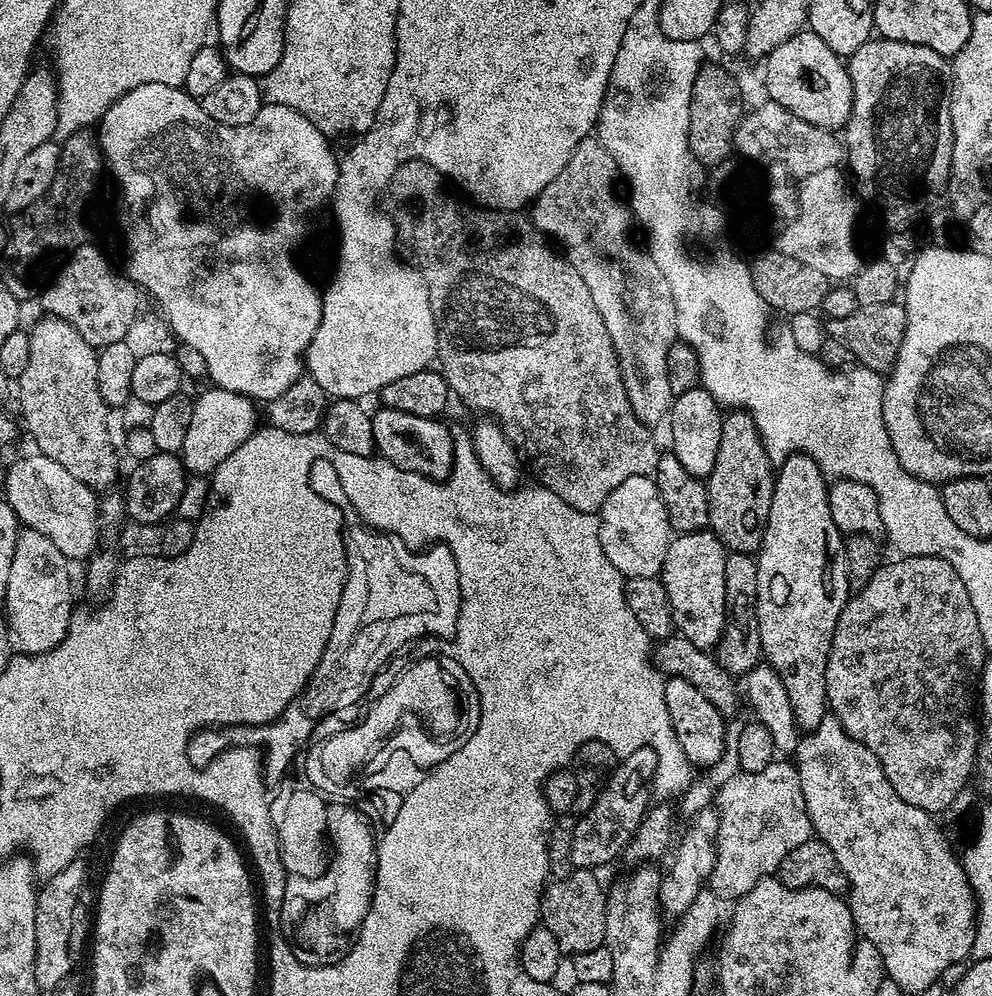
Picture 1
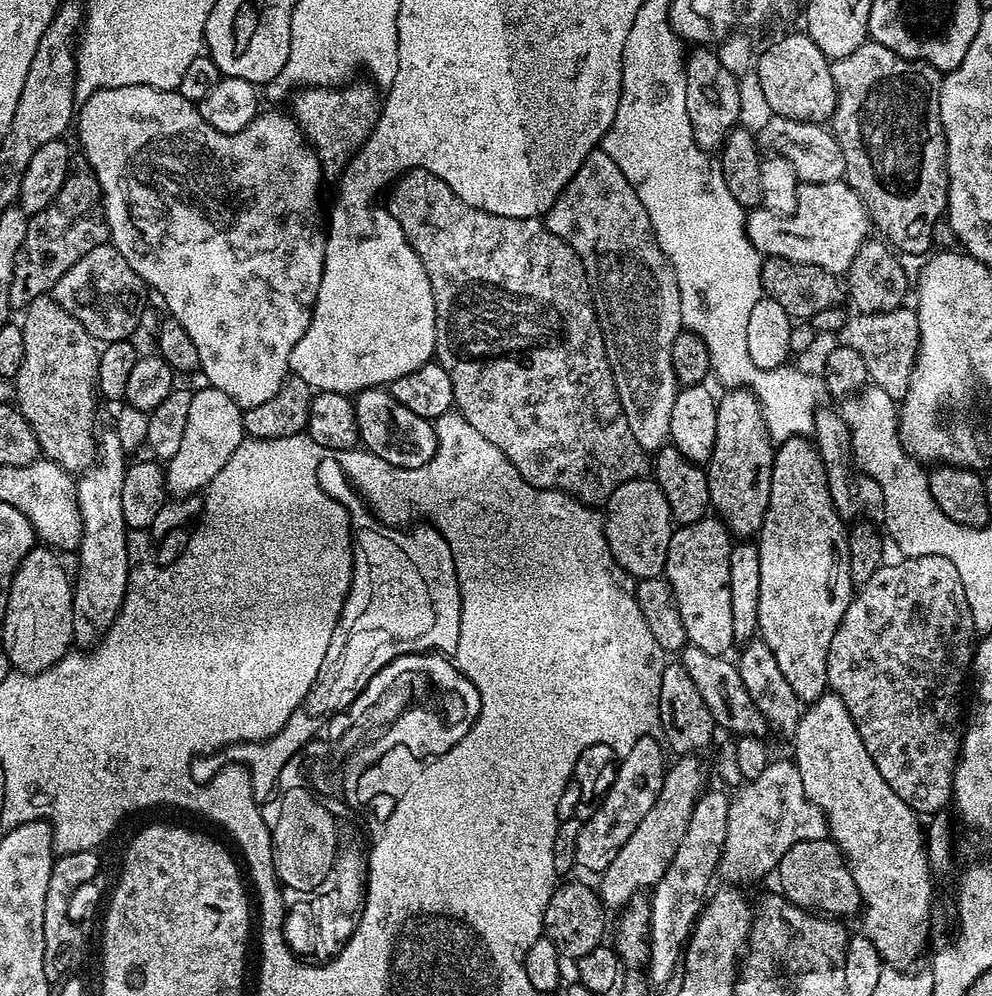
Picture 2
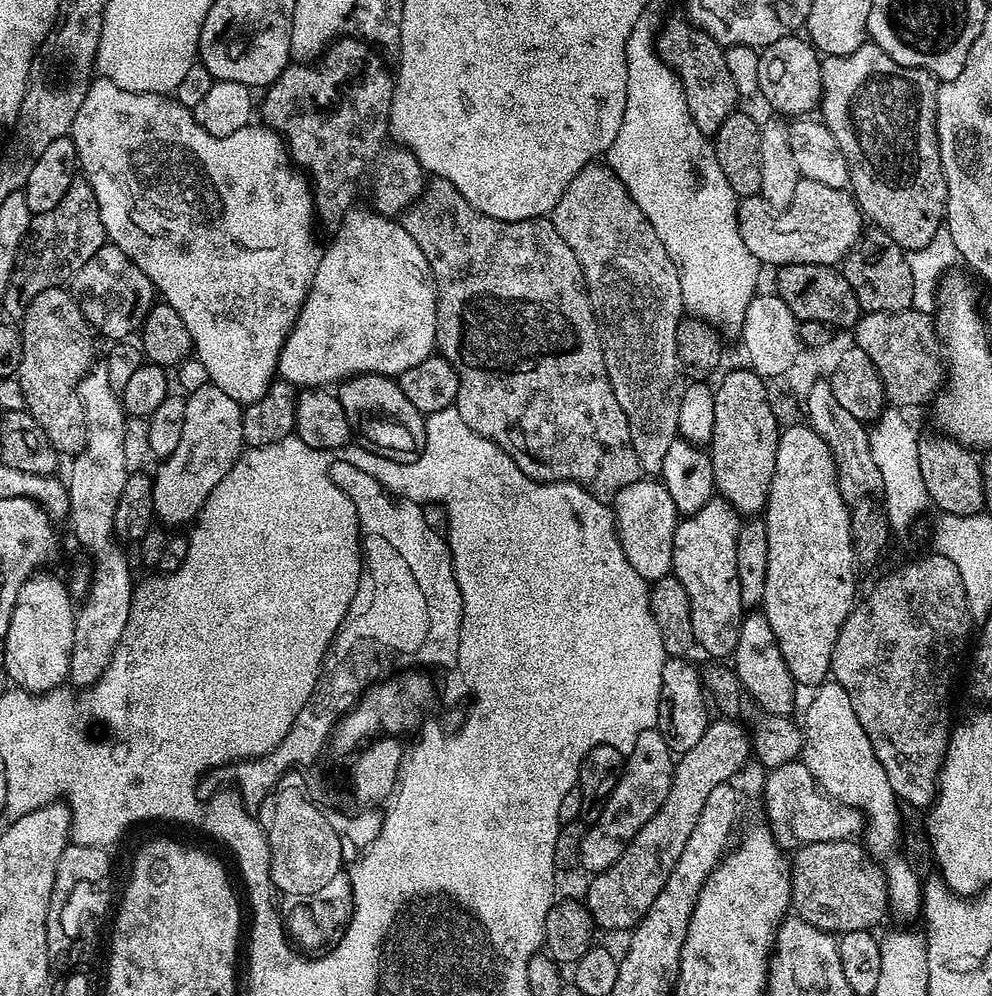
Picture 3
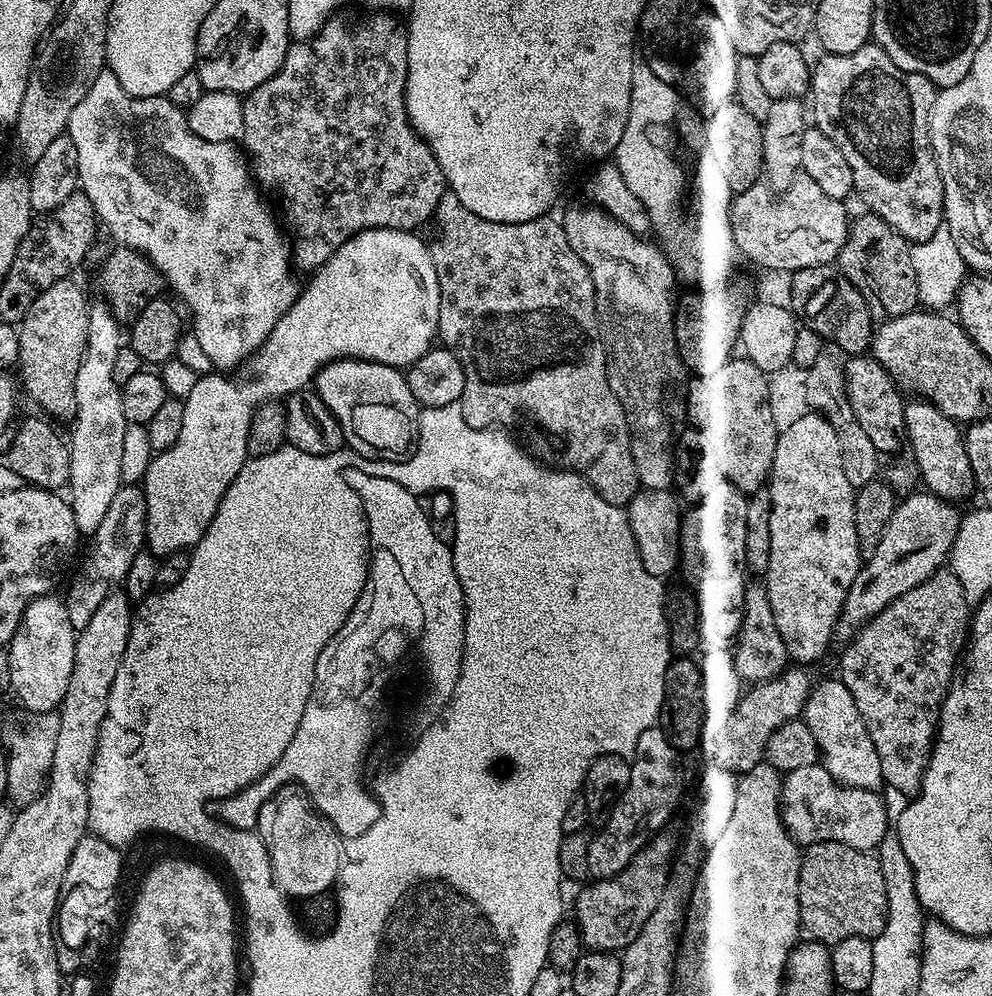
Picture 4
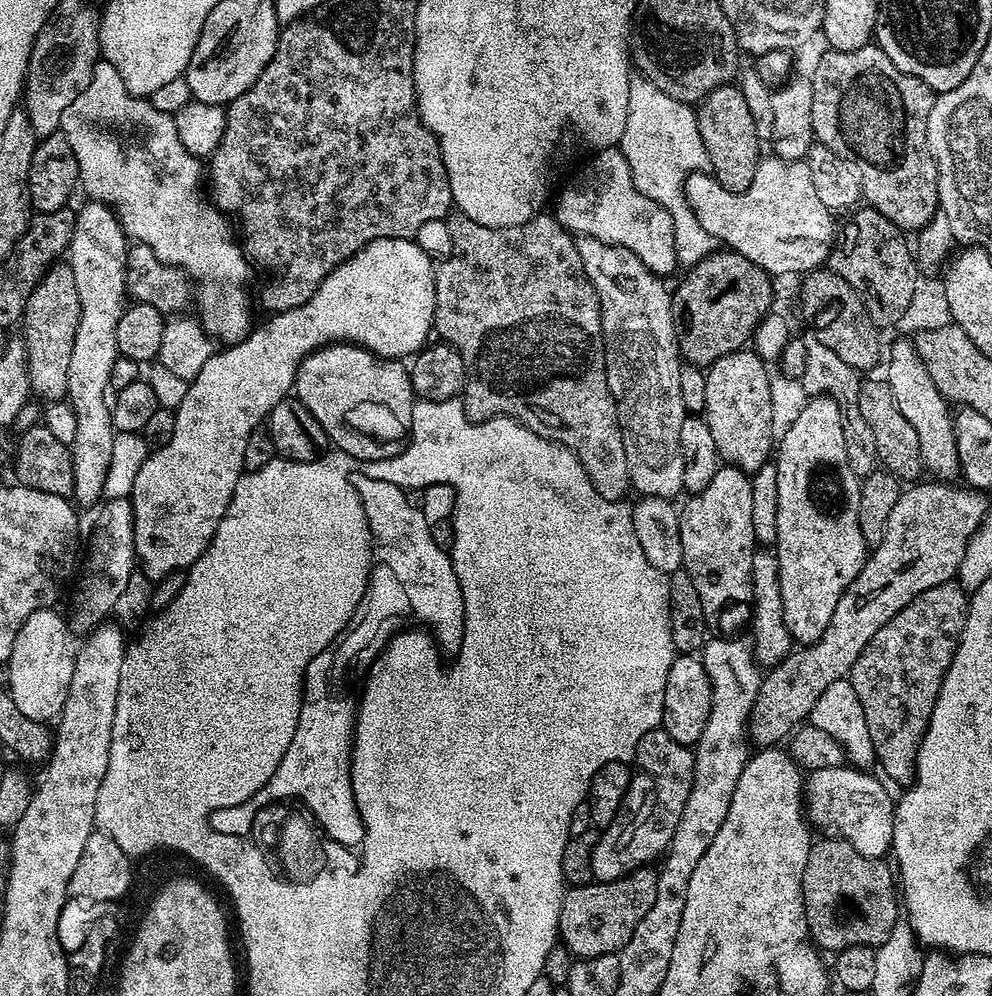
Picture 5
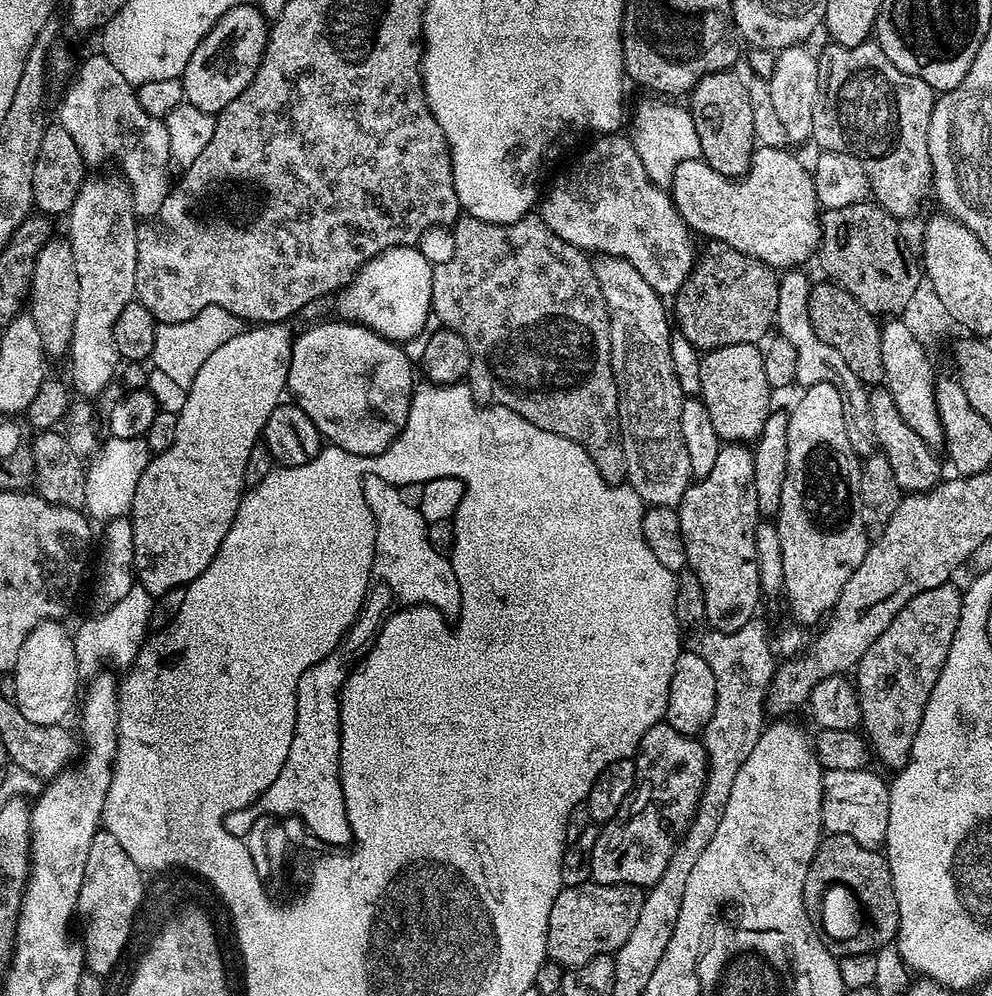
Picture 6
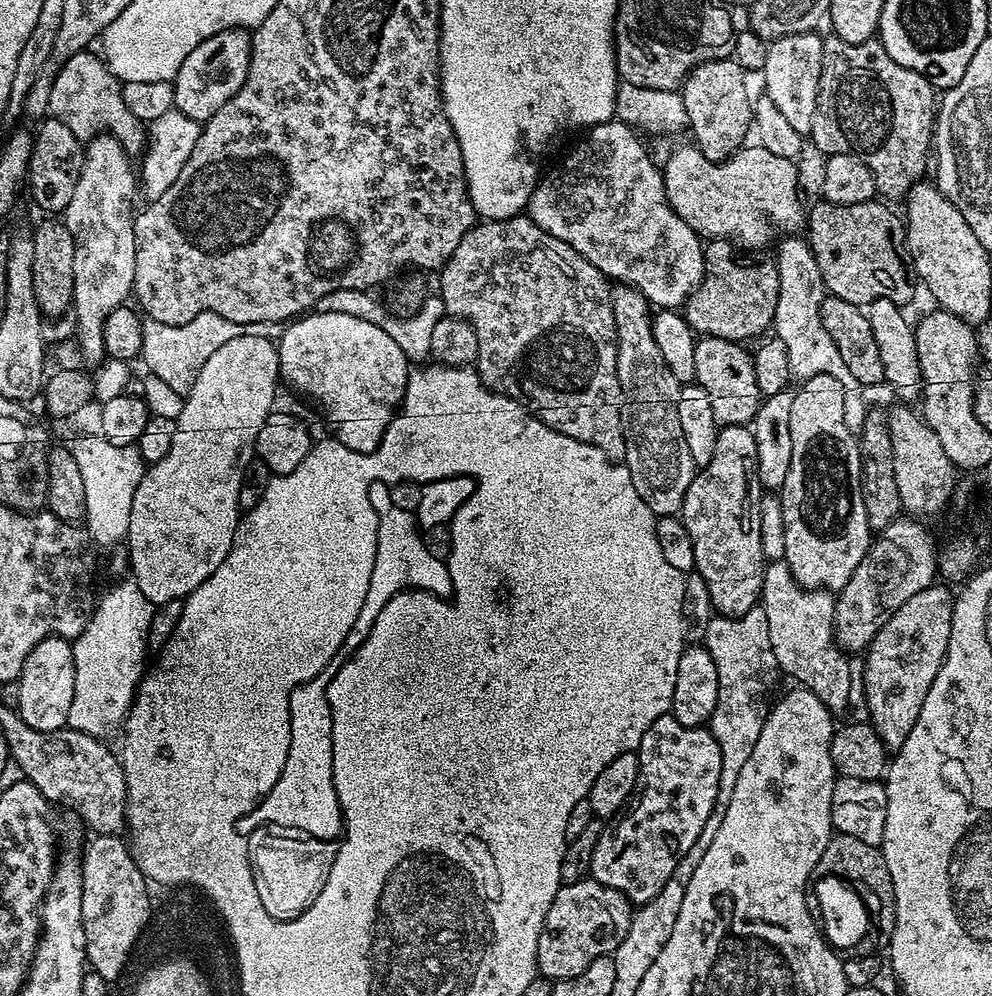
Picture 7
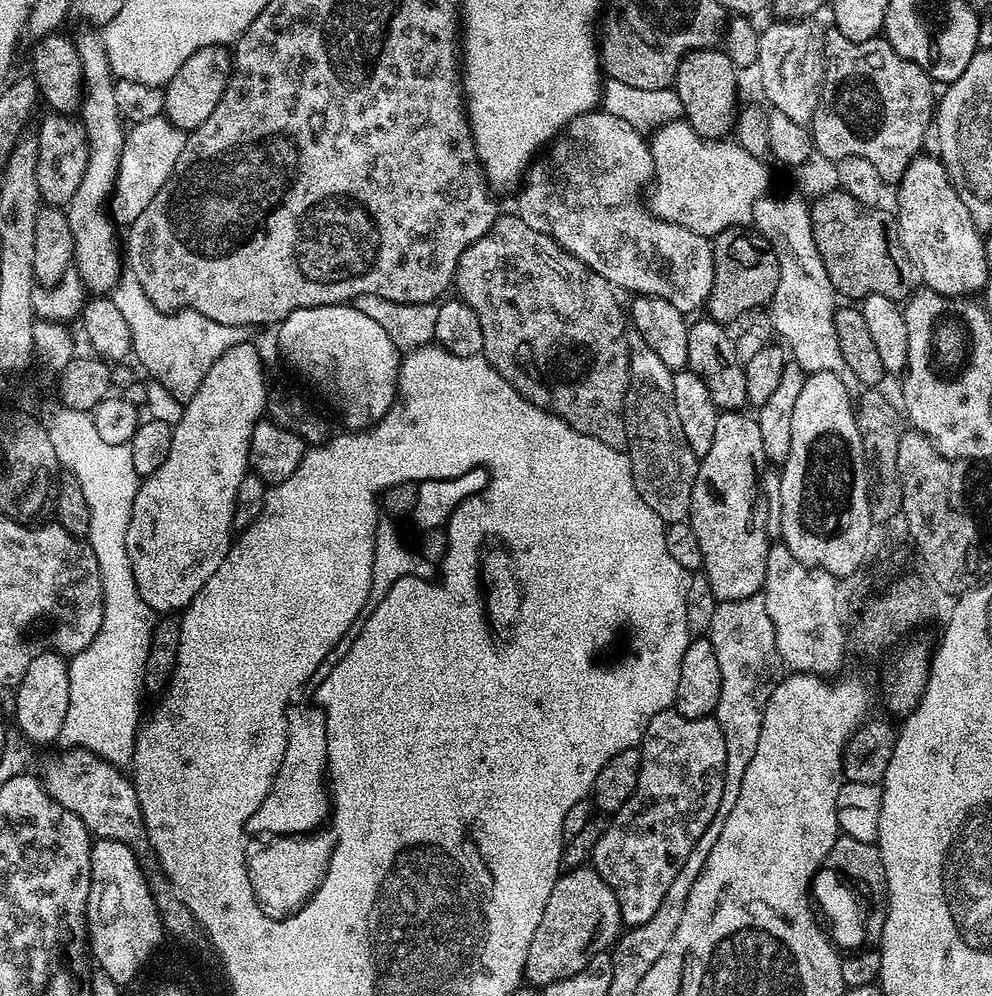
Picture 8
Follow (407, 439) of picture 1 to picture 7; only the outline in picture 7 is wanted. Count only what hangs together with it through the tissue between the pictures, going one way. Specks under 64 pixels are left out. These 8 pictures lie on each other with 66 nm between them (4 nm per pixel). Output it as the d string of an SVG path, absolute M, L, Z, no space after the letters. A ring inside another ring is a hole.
M313 311L291 321L276 345L281 381L320 404L324 420L331 430L329 433L354 454L368 455L374 451L397 408L403 403L408 388L410 361L405 358L404 352L390 334L371 322L348 314Z

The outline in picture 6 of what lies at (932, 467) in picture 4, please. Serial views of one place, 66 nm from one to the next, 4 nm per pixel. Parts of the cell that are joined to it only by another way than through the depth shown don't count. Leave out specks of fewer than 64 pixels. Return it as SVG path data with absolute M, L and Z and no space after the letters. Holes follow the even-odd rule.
M888 318L880 324L880 341L882 342L883 387L894 400L899 414L905 424L920 435L930 449L936 450L944 443L942 418L938 418L936 405L936 382L938 373L932 369L932 360L928 357L926 344L914 338L900 318Z

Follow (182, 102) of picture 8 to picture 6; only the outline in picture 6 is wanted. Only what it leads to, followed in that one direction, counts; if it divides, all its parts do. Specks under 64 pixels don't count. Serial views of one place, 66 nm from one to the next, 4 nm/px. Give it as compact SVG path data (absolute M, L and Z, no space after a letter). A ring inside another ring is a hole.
M245 2L242 6L228 8L222 18L198 42L190 62L184 67L184 95L187 103L196 104L198 110L217 113L225 105L234 102L254 78L262 62L262 54L268 45L269 21L255 3Z

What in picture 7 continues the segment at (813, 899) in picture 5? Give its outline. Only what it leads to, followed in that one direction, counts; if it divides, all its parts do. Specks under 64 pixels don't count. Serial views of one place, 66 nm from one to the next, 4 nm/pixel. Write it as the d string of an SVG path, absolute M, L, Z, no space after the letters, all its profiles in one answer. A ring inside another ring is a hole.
M833 835L826 850L822 850L822 858L818 858L815 875L817 877L836 876L851 884L863 896L871 927L865 937L856 945L855 955L871 956L877 950L883 949L892 936L896 917L894 886L890 878L890 870L886 870L886 858L883 851L874 846L866 846L866 842L861 842L860 839L853 836Z

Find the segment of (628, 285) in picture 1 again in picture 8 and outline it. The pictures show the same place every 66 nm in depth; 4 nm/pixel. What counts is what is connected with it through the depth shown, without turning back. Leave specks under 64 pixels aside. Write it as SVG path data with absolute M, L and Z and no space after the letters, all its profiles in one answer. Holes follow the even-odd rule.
M637 334L629 335L630 378L624 399L624 421L628 431L628 460L632 463L632 477L642 502L664 520L665 525L683 524L688 520L692 505L692 491L696 481L698 458L682 434L678 410L674 410L674 382L672 372L654 354L650 346Z

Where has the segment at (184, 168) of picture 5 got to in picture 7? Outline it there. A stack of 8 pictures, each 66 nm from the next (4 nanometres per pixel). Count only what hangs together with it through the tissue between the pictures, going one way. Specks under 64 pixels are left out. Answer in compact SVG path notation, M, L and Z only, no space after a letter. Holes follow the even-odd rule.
M85 50L74 54L72 58L64 64L59 65L57 75L53 75L53 89L50 93L48 111L55 119L62 122L62 126L70 129L70 134L74 134L82 142L87 142L94 136L107 134L124 147L124 151L129 154L143 153L146 147L146 124L145 121L134 118L130 110L126 110L126 102L122 98L122 84L116 79L116 75L108 69L107 64L99 55L96 56L92 50Z

